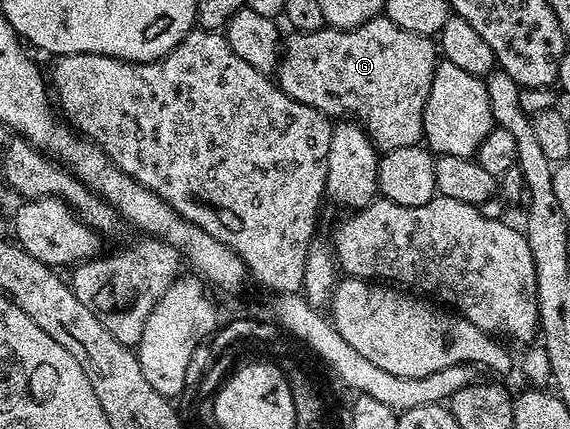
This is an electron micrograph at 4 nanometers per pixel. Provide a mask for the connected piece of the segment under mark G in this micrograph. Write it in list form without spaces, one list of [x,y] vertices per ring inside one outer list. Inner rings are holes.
[[[384,17],[358,27],[299,31],[290,36],[286,43],[284,40],[275,68],[281,90],[327,116],[355,116],[378,152],[422,142],[425,106],[439,62],[438,44],[430,36],[399,29]]]

